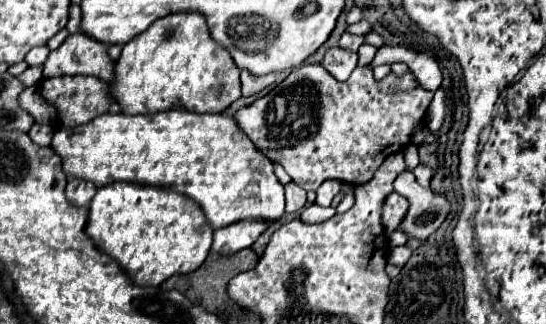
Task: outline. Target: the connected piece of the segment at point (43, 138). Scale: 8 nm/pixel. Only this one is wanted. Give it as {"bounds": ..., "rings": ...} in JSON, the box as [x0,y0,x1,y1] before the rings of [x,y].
{"bounds":[28,122,54,146],"rings":[[[38,122],[28,132],[28,136],[32,138],[32,142],[40,142],[42,146],[48,146],[50,144],[52,134],[54,134],[54,128],[50,124],[38,124]]]}

